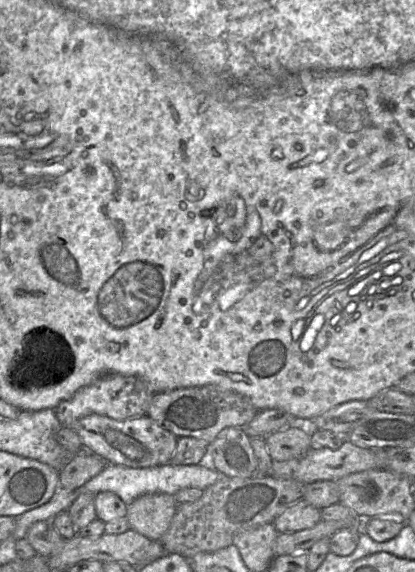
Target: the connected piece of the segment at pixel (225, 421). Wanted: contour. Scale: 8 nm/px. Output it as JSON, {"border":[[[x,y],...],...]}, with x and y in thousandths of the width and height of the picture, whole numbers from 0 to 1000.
{"border":[[[499,673],[373,687],[352,726],[429,766],[467,764],[506,776],[547,747],[593,747],[622,720],[595,694]]]}

